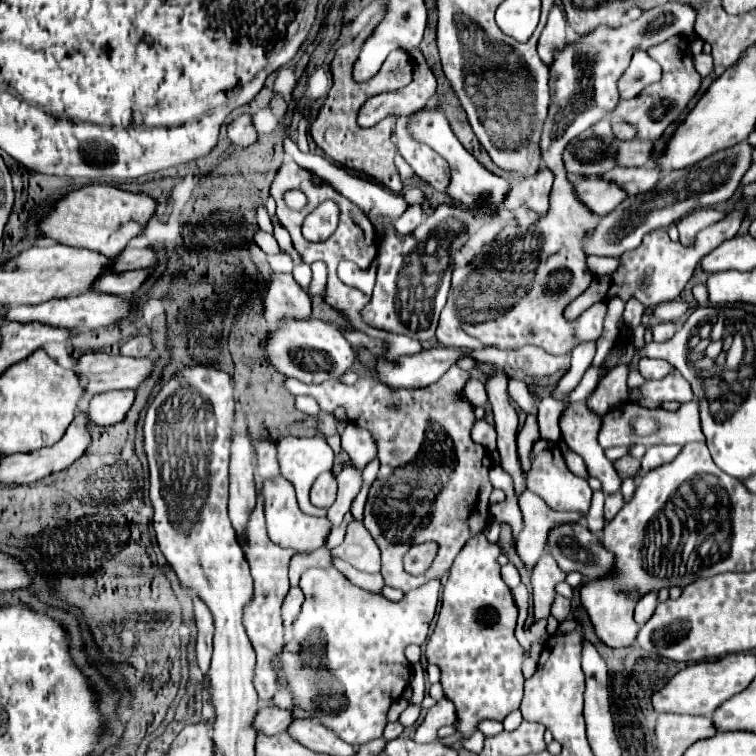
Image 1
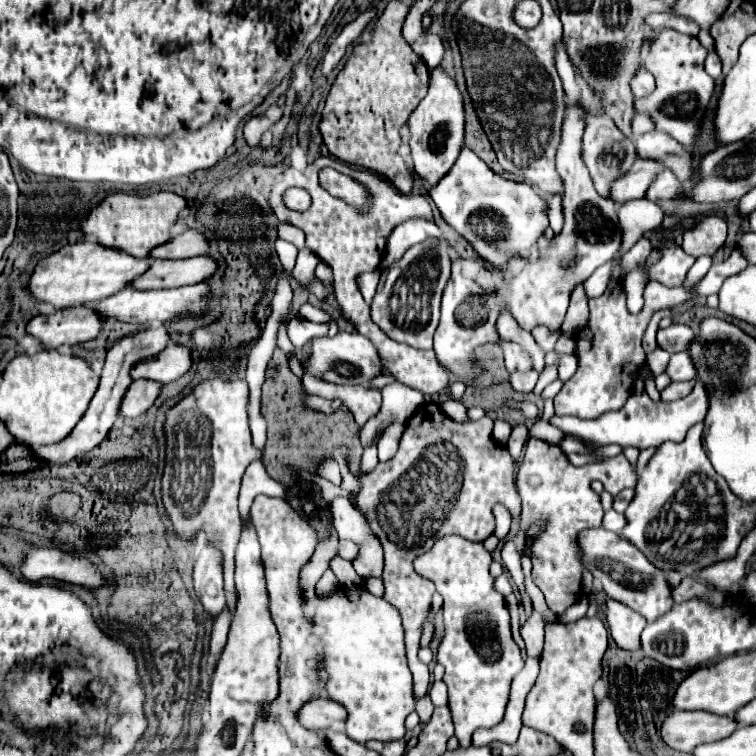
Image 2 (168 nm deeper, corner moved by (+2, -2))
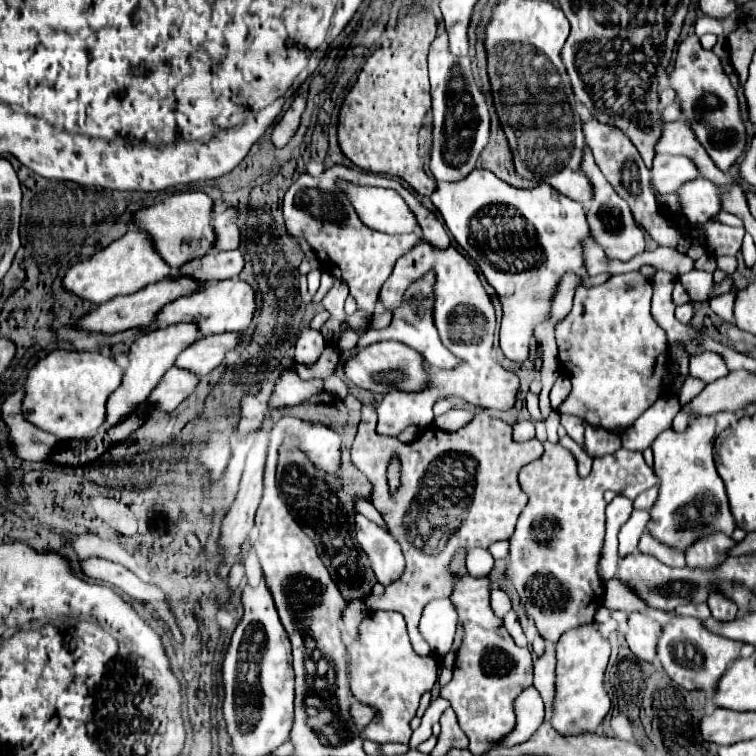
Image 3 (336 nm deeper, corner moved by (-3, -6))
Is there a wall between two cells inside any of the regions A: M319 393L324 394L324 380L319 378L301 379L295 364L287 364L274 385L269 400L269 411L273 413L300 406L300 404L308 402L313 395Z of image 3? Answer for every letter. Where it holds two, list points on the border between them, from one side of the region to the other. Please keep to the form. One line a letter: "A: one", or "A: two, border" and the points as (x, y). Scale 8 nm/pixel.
A: one

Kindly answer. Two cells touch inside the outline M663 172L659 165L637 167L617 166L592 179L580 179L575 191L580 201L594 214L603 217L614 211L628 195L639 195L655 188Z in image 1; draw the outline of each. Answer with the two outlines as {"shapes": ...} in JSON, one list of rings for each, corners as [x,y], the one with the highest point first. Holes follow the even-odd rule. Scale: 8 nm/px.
{"shapes":[[[[652,164],[640,168],[617,166],[599,177],[616,182],[629,195],[639,195],[655,188],[663,178],[663,172],[659,165]]],[[[600,177],[580,179],[575,191],[580,201],[585,202],[585,206],[600,218],[614,211],[629,195],[616,182]]]]}

